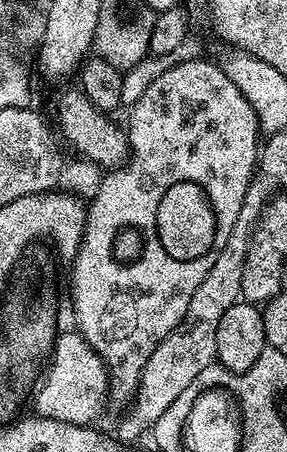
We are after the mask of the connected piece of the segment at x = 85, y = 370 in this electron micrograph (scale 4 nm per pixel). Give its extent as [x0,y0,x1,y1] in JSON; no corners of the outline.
[35,332,108,426]

